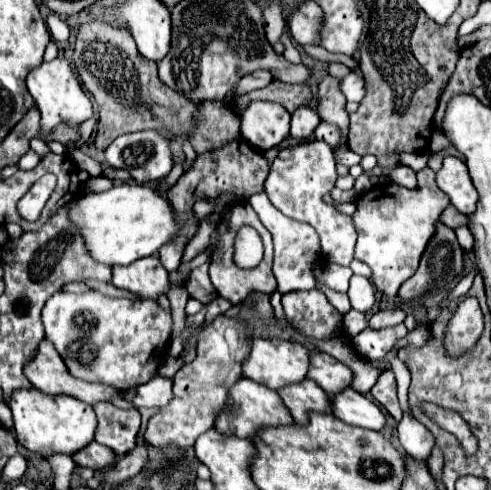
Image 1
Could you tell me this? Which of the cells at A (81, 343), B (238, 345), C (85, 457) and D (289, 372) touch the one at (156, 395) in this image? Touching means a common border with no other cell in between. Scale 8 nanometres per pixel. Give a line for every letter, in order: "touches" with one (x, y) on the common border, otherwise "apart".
A: touches (144, 383)
B: touches (172, 394)
C: apart
D: apart

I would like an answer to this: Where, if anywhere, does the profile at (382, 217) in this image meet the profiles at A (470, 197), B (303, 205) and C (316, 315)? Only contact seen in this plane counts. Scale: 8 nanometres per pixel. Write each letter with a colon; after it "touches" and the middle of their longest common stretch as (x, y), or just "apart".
A: touches (441, 189)
B: touches (356, 236)
C: apart

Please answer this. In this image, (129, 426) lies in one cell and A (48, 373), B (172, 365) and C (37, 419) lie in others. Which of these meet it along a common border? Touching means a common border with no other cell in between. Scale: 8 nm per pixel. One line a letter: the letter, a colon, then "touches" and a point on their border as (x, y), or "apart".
A: touches (102, 400)
B: apart
C: touches (96, 421)

